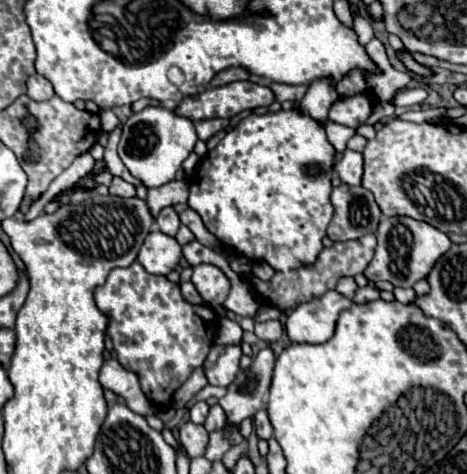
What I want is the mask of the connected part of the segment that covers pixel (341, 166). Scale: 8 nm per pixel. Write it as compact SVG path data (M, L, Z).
M345 149L343 159L335 165L335 171L339 173L341 181L347 185L361 185L363 175L363 155L351 149Z

